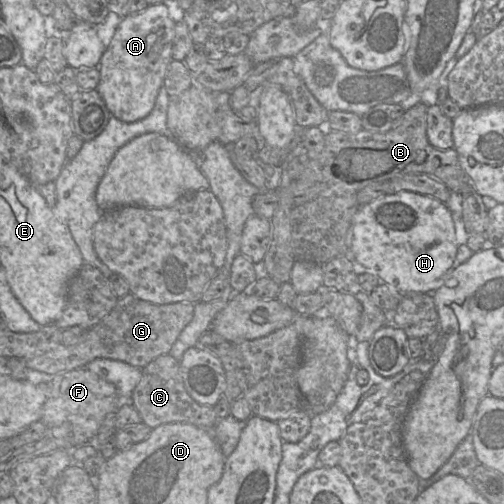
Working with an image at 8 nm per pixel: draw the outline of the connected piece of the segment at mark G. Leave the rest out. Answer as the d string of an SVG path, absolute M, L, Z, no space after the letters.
M130 292L120 297L115 307L104 318L71 344L61 344L44 353L22 359L29 369L51 375L86 368L91 361L100 358L122 361L143 369L155 358L169 354L193 315L193 303L155 304L139 299Z

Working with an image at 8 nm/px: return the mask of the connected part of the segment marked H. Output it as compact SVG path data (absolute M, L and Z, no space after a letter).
M409 191L385 195L360 210L353 218L350 247L348 252L357 266L376 275L384 284L394 287L399 293L432 294L452 272L458 244L452 215L445 203L430 196Z

